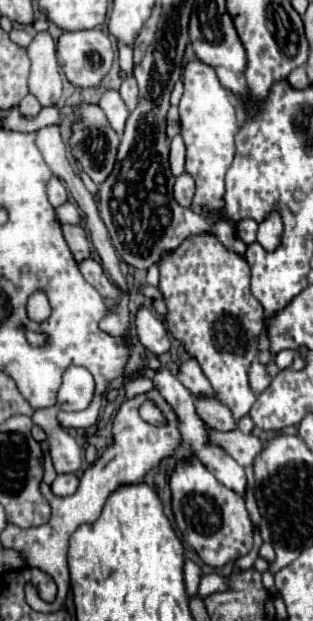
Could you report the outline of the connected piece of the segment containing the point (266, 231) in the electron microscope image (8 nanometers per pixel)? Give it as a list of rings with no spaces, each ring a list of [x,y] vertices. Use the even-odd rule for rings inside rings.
[[[277,210],[269,212],[267,218],[259,224],[257,230],[257,242],[265,248],[265,250],[275,250],[275,246],[279,246],[281,242],[281,234],[283,234],[283,220],[281,214]]]

